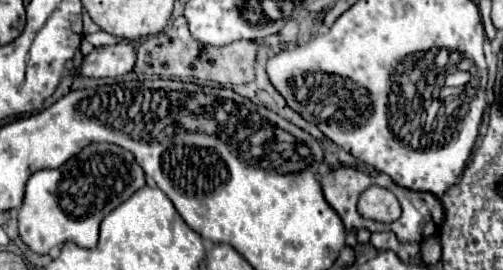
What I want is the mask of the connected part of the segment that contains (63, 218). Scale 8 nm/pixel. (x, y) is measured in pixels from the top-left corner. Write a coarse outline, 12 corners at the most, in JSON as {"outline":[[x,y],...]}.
{"outline":[[90,144],[30,176],[20,238],[94,248],[144,186],[132,152]]}

